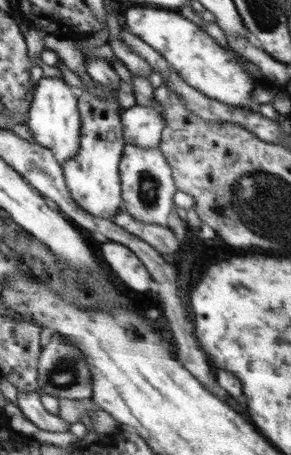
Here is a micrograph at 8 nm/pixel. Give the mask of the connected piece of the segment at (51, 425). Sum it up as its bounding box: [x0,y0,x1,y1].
[17,391,72,433]

